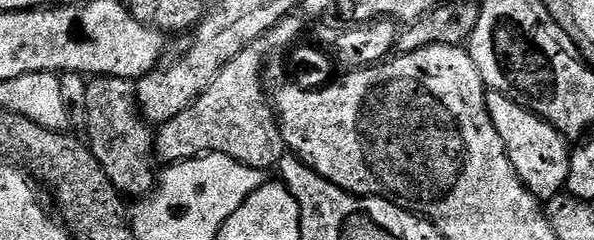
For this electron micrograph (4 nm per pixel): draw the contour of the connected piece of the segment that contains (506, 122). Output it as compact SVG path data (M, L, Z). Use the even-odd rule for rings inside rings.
M488 90L487 108L497 133L501 133L501 141L505 141L509 161L528 191L534 193L540 201L560 194L569 177L572 148L568 140L552 123L547 123L540 115L534 115L529 109L517 105L517 101L502 95L500 91Z

